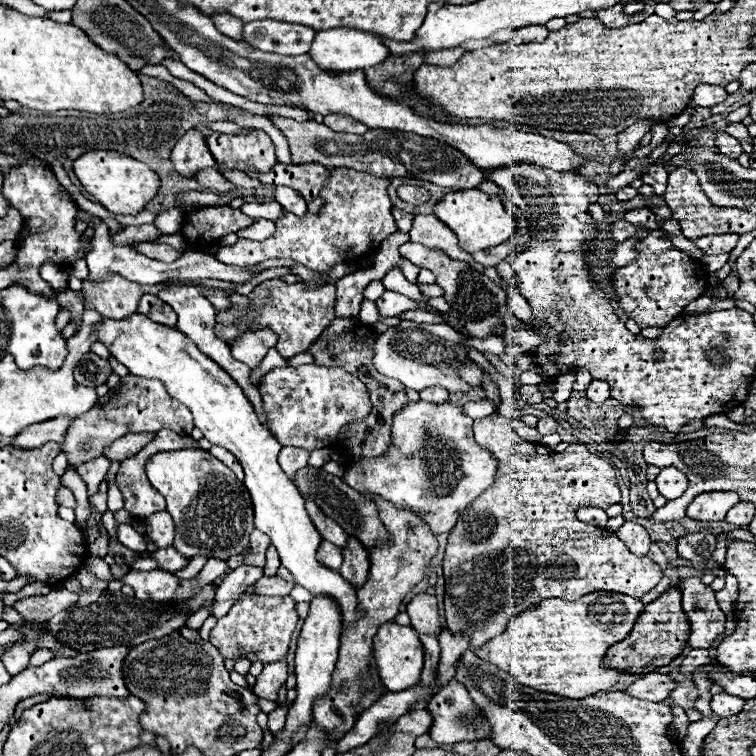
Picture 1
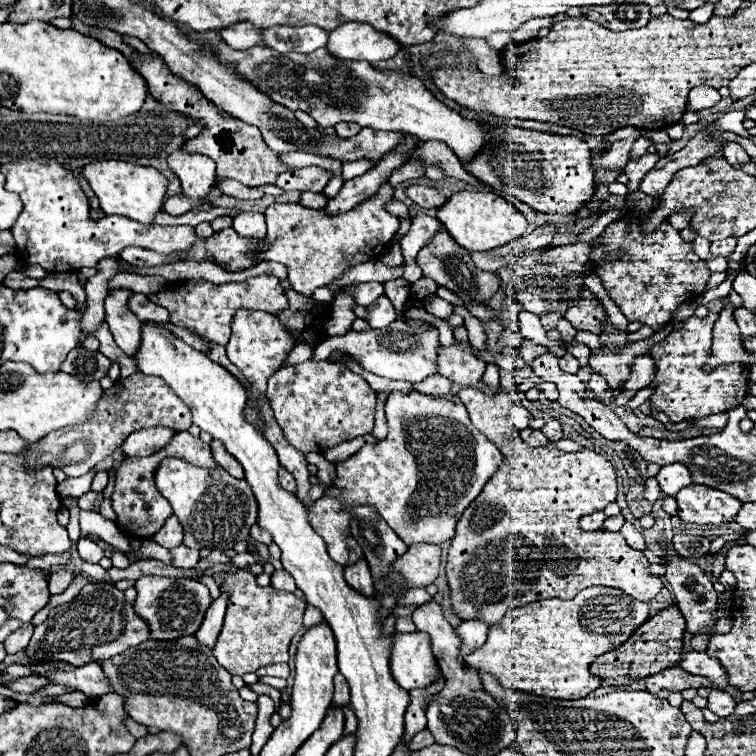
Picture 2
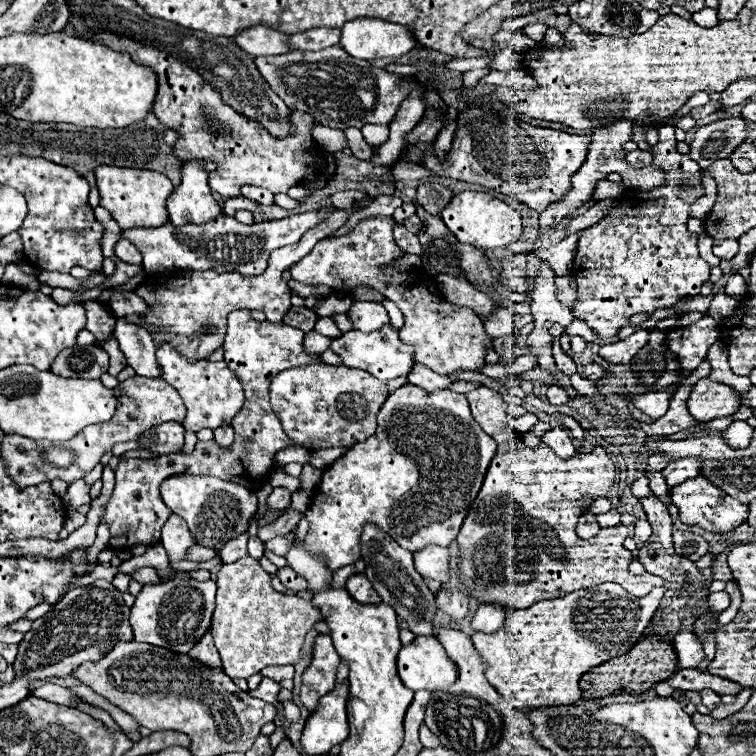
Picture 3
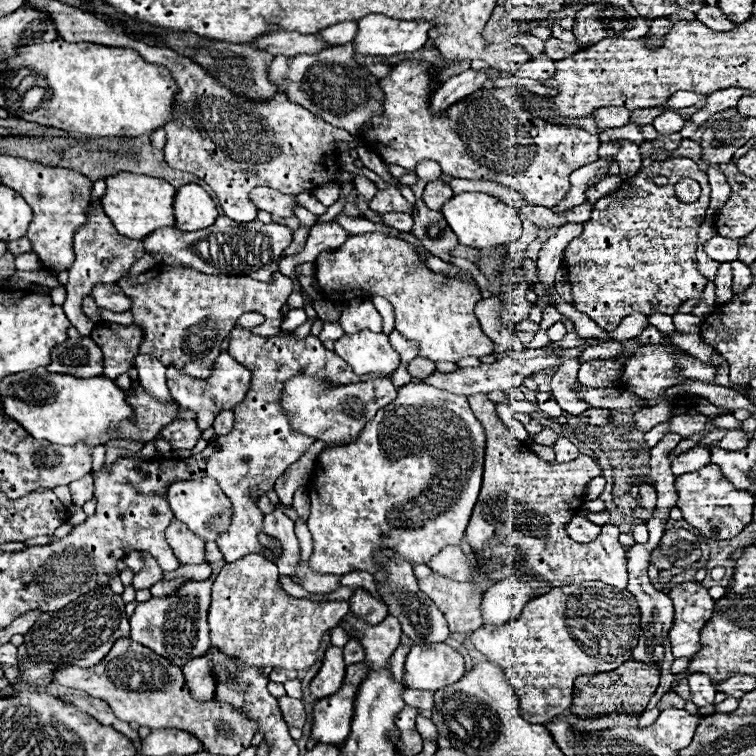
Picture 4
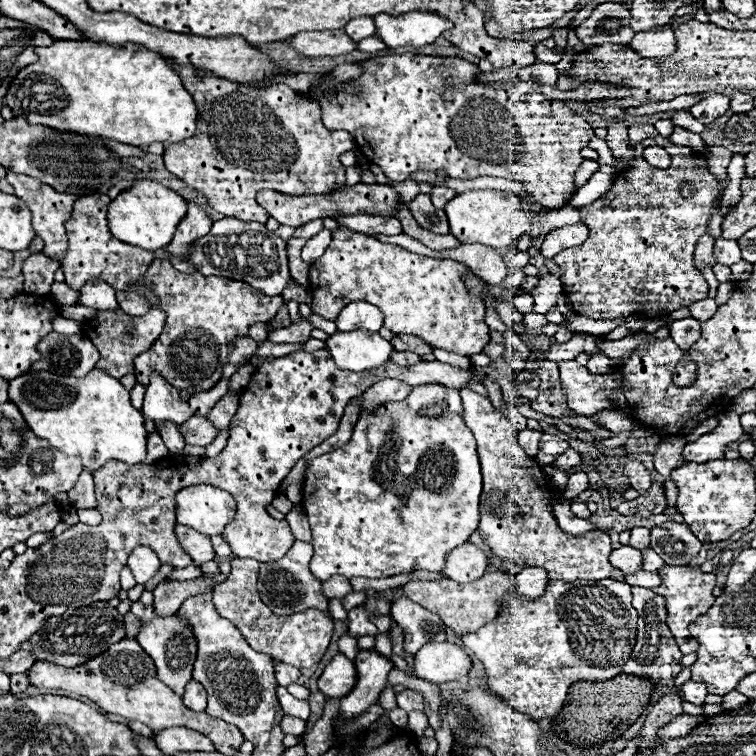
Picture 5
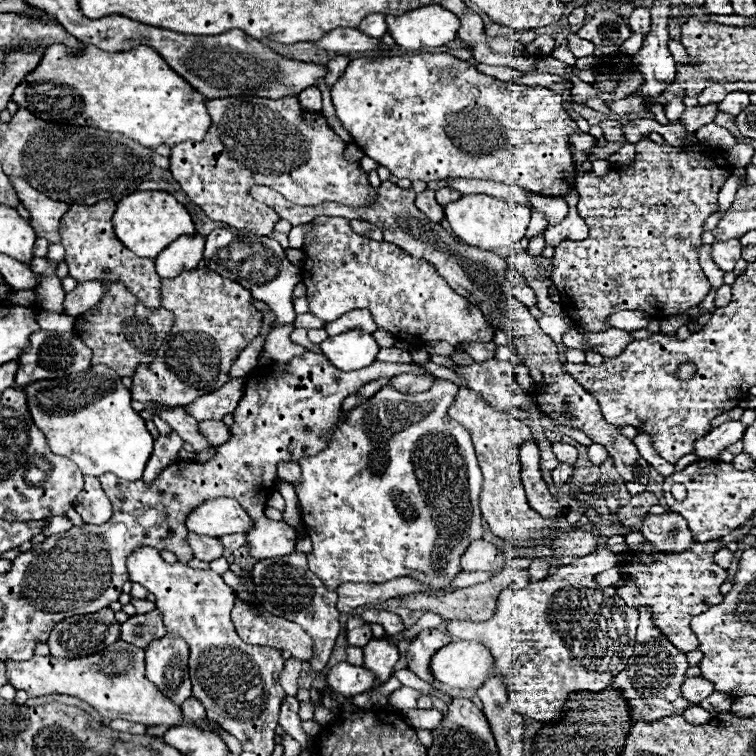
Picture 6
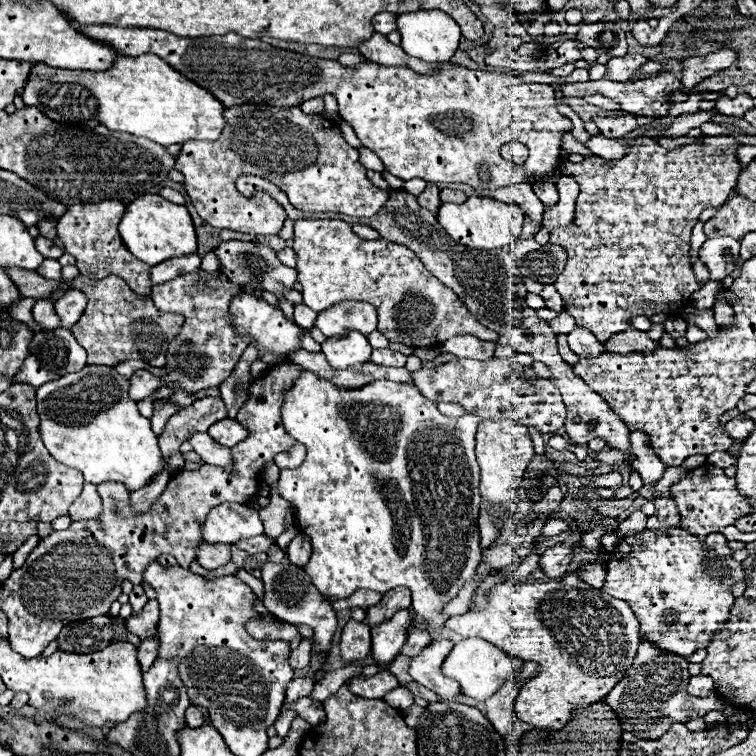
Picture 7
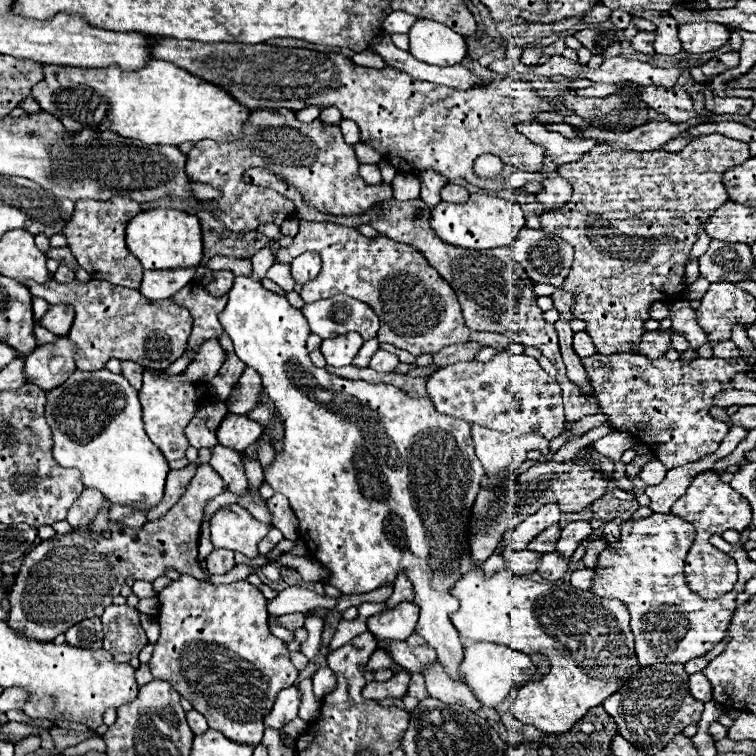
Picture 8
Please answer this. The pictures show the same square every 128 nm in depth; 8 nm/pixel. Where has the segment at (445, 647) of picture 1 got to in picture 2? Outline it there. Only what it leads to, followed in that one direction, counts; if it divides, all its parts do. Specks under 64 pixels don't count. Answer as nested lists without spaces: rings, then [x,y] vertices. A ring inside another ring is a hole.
[[[466,620],[456,628],[456,632],[462,638],[462,654],[460,654],[460,658],[464,658],[468,652],[472,652],[480,644],[484,644],[484,640],[488,636],[488,626],[482,620]]]

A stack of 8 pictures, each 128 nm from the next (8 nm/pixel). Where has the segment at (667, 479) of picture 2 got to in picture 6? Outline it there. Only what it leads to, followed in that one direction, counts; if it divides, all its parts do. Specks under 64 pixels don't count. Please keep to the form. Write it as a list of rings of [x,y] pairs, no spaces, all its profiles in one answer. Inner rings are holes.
[[[730,420],[720,424],[712,432],[708,432],[704,440],[696,442],[696,454],[700,454],[700,458],[718,458],[722,450],[726,450],[730,444],[738,442],[740,436],[744,436],[744,428],[746,424],[740,420]]]

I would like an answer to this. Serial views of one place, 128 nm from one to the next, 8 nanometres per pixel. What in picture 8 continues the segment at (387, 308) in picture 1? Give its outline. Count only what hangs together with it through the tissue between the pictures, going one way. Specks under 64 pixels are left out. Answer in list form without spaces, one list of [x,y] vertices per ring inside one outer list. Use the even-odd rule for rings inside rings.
[[[338,294],[328,300],[316,300],[302,308],[310,332],[320,338],[334,338],[334,324],[342,324],[344,332],[358,332],[364,340],[372,340],[378,332],[378,316],[368,304]]]

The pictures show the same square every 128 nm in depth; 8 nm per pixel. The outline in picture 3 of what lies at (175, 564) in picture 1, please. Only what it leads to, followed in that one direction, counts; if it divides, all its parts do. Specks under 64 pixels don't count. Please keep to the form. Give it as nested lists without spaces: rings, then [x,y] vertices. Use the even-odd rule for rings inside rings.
[[[196,544],[194,548],[188,550],[188,560],[192,562],[208,562],[208,560],[214,560],[218,554],[214,548],[206,548],[206,546],[200,546]]]

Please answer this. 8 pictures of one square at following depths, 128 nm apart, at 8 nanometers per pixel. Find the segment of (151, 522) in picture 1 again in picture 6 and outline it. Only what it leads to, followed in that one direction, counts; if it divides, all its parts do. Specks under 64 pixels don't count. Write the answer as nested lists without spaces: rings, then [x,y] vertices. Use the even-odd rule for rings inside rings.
[[[188,534],[188,544],[194,550],[194,558],[202,560],[202,562],[212,562],[216,558],[222,558],[224,554],[224,546],[218,538],[210,538],[210,536],[196,536],[196,534]]]

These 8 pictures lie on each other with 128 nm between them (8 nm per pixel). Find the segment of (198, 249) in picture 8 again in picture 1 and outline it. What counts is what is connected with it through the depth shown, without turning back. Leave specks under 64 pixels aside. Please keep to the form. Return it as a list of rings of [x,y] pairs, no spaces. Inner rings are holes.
[[[88,152],[74,160],[74,172],[88,194],[92,194],[106,210],[122,216],[138,216],[160,188],[156,172],[130,156],[120,156],[118,152]]]

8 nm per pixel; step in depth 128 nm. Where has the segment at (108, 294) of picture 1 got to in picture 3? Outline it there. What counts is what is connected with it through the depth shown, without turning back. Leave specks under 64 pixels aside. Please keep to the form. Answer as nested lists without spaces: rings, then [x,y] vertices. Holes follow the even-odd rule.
[[[118,318],[114,336],[120,342],[120,350],[124,352],[128,366],[132,366],[138,376],[162,378],[162,368],[156,362],[156,348],[148,330],[136,324],[120,324]]]

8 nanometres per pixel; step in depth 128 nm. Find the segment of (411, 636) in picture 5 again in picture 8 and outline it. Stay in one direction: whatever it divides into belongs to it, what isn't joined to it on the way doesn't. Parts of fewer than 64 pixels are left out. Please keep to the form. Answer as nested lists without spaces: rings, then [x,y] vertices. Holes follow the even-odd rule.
[[[440,662],[432,664],[432,668],[428,668],[424,672],[424,680],[426,680],[426,688],[432,698],[436,698],[444,704],[464,706],[474,714],[480,712],[480,708],[482,708],[480,700],[470,692],[470,688],[466,684],[454,684],[454,680],[446,676]]]

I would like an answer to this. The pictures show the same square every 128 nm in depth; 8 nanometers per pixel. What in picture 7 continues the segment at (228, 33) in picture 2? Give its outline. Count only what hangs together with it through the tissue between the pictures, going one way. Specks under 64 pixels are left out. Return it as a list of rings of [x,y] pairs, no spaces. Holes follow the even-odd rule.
[[[374,32],[372,38],[362,42],[358,48],[366,60],[382,66],[406,66],[418,74],[434,74],[438,70],[436,64],[424,64],[422,60],[412,60],[412,56],[408,56],[400,46],[392,44],[386,36],[380,36],[378,32]]]

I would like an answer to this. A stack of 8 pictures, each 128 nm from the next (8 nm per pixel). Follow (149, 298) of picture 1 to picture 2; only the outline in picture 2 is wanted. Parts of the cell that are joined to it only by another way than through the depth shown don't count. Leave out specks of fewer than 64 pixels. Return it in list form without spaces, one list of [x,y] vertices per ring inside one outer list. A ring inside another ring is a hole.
[[[134,294],[128,298],[128,308],[144,322],[168,322],[168,310],[150,302],[144,294]]]

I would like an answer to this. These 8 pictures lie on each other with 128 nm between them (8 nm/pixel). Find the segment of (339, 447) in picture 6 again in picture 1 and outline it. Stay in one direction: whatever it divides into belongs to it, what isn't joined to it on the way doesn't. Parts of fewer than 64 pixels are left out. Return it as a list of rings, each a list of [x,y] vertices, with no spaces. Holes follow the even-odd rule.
[[[424,400],[408,402],[404,408],[400,408],[394,414],[390,448],[378,458],[368,458],[368,460],[364,458],[364,460],[358,460],[356,464],[346,466],[342,480],[354,490],[372,492],[384,498],[386,502],[394,504],[396,508],[412,510],[424,524],[428,524],[428,528],[436,536],[450,532],[460,512],[470,502],[474,502],[476,496],[480,496],[488,486],[492,486],[496,478],[498,460],[492,456],[492,452],[488,452],[474,440],[472,422],[474,420],[462,412],[462,406],[452,402],[444,402],[444,404],[432,404]],[[320,544],[320,548],[318,548],[318,558],[322,560],[324,566],[334,568],[334,570],[338,570],[338,568],[342,566],[342,560],[344,560],[342,548],[336,546],[336,544]]]

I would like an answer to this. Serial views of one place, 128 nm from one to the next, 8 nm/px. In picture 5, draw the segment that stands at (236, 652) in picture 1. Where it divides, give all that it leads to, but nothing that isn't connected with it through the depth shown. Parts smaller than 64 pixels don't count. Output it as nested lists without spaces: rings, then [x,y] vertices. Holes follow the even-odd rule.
[[[232,560],[232,572],[226,582],[216,586],[214,590],[214,604],[218,612],[228,618],[246,638],[246,642],[256,648],[258,652],[270,654],[276,662],[292,664],[296,668],[312,668],[324,656],[330,636],[332,636],[332,620],[324,616],[320,610],[308,610],[304,614],[294,616],[276,616],[272,610],[258,598],[256,580],[258,580],[258,566],[256,560]],[[364,590],[352,592],[352,594],[348,594],[348,596],[342,598],[342,606],[344,606],[346,610],[352,610],[352,608],[356,608],[356,606],[364,606],[366,602],[368,602],[368,594],[366,594]]]

